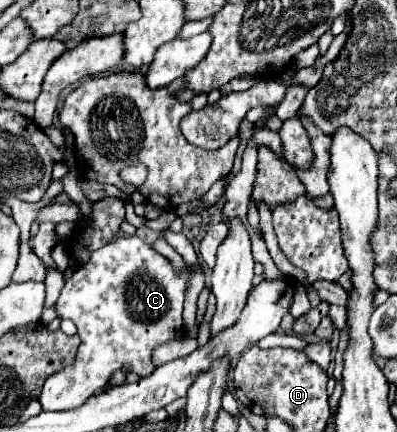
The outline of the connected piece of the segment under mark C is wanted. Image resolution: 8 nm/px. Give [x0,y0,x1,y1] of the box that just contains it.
[38,235,188,411]

